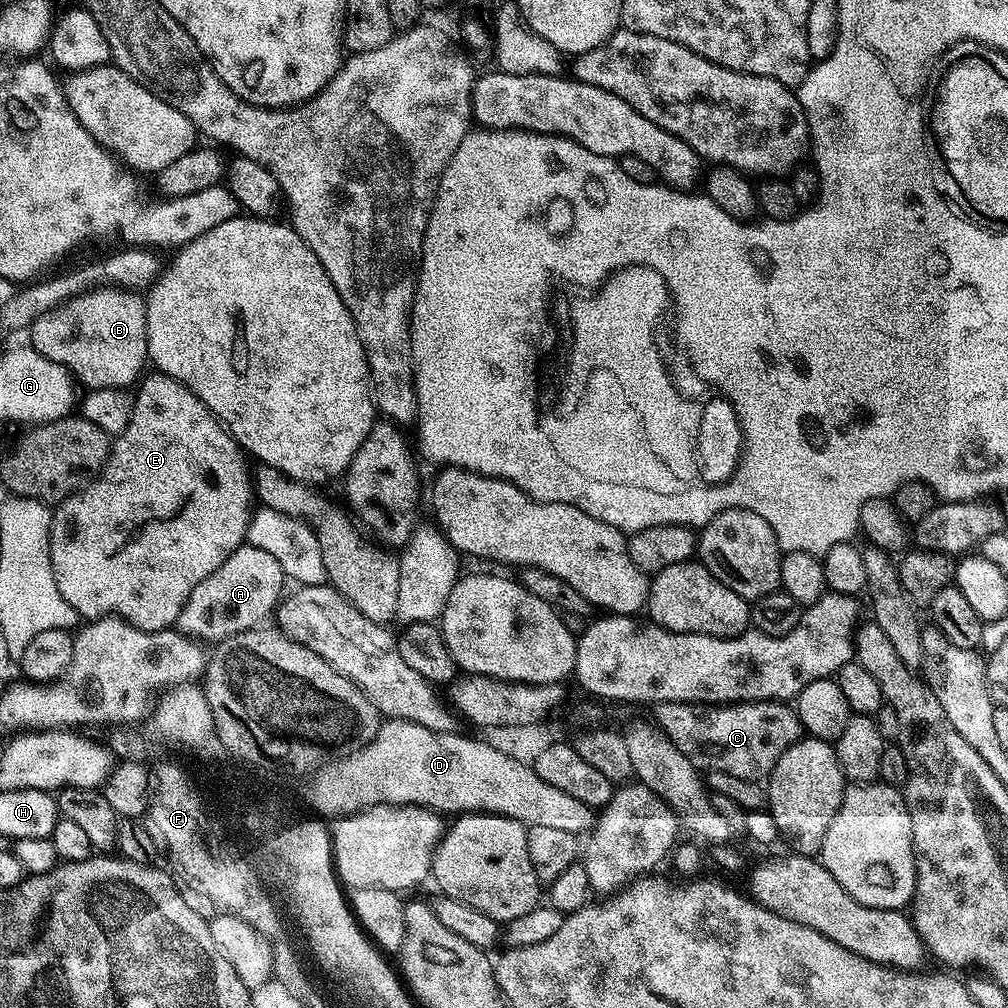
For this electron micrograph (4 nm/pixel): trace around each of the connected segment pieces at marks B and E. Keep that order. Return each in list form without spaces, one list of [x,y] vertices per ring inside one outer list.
[[[96,288],[42,314],[42,318],[30,325],[31,332],[31,347],[38,354],[50,358],[50,362],[62,365],[88,390],[131,389],[141,379],[144,364],[149,363],[146,300],[138,292]]]
[[[153,371],[151,375],[145,375],[135,389],[130,426],[126,426],[126,430],[122,430],[119,436],[111,441],[103,472],[92,483],[84,485],[80,491],[73,492],[55,505],[52,514],[51,554],[58,590],[80,618],[119,616],[122,620],[129,620],[136,628],[157,632],[175,625],[176,619],[182,614],[182,606],[186,606],[186,598],[190,598],[190,590],[194,590],[194,586],[198,586],[202,578],[214,574],[214,570],[218,570],[218,566],[222,566],[222,562],[226,562],[226,558],[230,558],[230,554],[234,554],[234,550],[238,550],[241,544],[245,543],[248,523],[252,520],[254,511],[254,493],[249,469],[244,466],[246,456],[237,444],[236,437],[229,434],[215,414],[182,381],[170,378],[164,372]]]

